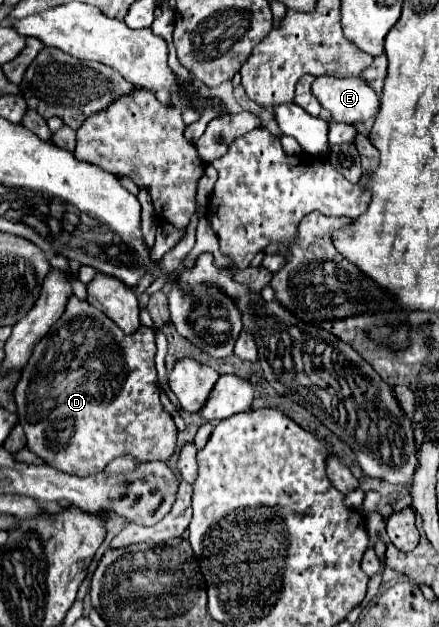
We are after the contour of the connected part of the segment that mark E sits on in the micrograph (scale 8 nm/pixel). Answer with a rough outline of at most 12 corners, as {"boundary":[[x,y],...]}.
{"boundary":[[315,77],[313,95],[341,123],[379,111],[361,77]]}

